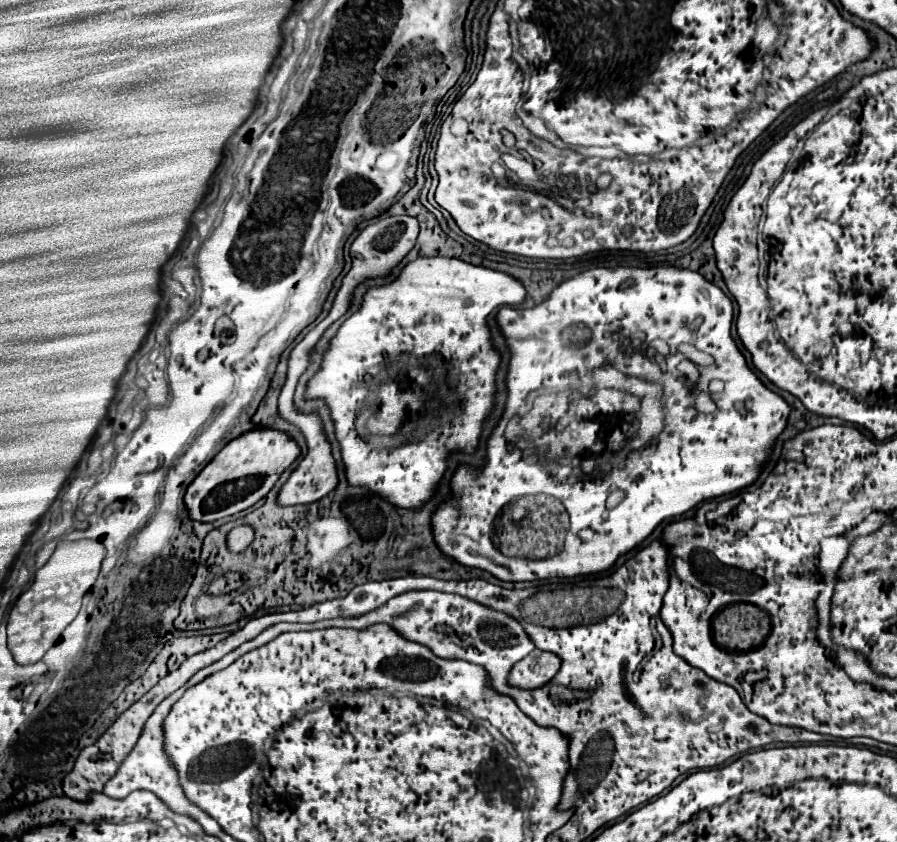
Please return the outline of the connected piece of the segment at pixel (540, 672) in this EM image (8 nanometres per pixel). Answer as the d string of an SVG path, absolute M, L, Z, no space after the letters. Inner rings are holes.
M534 649L524 661L518 661L512 669L512 683L518 687L540 687L548 683L560 669L560 657L548 651Z

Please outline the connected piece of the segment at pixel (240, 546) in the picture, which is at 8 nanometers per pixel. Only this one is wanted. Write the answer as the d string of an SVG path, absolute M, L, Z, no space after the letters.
M242 525L242 527L236 527L236 529L230 531L230 535L228 535L228 547L230 547L230 551L238 553L238 551L244 551L250 545L252 539L254 539L252 527Z

